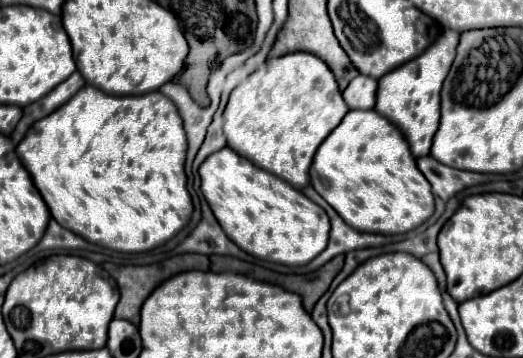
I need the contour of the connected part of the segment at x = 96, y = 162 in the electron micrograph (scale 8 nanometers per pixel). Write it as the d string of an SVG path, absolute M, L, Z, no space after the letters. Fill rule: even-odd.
M86 85L68 103L64 103L64 107L56 109L52 115L48 115L44 119L36 121L30 127L30 131L26 133L26 137L20 141L20 145L16 147L16 153L18 153L18 159L22 161L22 165L32 175L34 185L42 193L52 217L62 227L74 231L76 235L84 237L90 243L96 243L96 245L112 249L112 251L144 253L144 251L150 251L150 249L156 249L156 247L164 245L168 239L172 239L176 233L180 233L180 229L190 221L192 199L190 199L190 193L186 189L186 173L184 173L186 147L188 147L188 139L184 135L180 113L178 113L176 105L168 97L164 97L160 91L152 91L152 93L138 95L138 97L118 97L118 95L108 95L108 93L104 93L104 91L100 91L92 85Z

